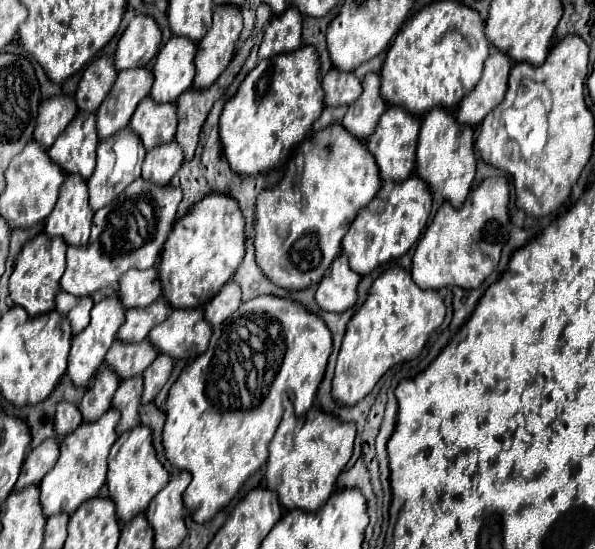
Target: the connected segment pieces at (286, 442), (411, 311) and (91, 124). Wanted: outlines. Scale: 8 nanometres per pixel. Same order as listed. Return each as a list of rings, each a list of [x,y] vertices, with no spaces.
[[[288,408],[270,442],[270,458],[266,466],[268,488],[278,492],[286,508],[318,510],[334,492],[336,478],[352,456],[356,426],[344,424],[338,418],[312,408],[304,418],[296,418]]]
[[[396,266],[386,270],[370,288],[362,308],[348,322],[342,348],[338,352],[336,374],[332,380],[332,394],[344,406],[358,404],[376,382],[394,364],[414,360],[430,334],[444,322],[446,306],[436,290],[418,288],[410,274]]]
[[[78,112],[78,118],[56,138],[48,154],[68,174],[80,174],[88,180],[96,166],[96,144],[96,112]]]

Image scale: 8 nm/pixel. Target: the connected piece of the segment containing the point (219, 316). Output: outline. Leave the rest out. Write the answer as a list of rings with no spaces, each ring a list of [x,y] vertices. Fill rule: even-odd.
[[[226,282],[222,290],[206,304],[206,320],[212,326],[222,324],[226,318],[230,318],[238,306],[242,304],[242,288],[236,282]]]

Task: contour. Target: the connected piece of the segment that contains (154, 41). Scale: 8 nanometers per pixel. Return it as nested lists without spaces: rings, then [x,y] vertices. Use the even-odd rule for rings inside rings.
[[[134,16],[118,42],[118,50],[114,54],[116,68],[128,70],[146,66],[158,54],[160,42],[162,32],[158,28],[158,22],[152,16]]]

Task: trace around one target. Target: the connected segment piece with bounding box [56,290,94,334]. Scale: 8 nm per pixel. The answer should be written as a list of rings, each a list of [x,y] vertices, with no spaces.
[[[64,290],[56,296],[56,310],[60,314],[66,314],[70,318],[72,334],[78,334],[78,332],[82,332],[88,326],[92,306],[94,306],[94,302],[88,296],[86,298],[80,298],[80,296],[68,294]]]

